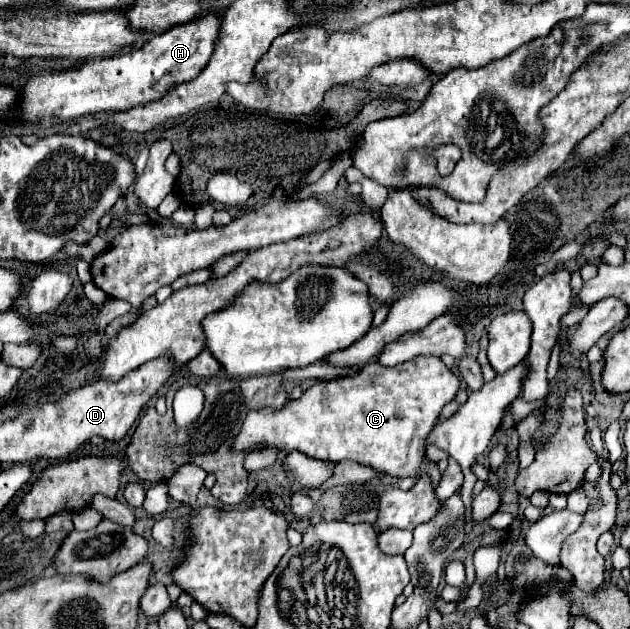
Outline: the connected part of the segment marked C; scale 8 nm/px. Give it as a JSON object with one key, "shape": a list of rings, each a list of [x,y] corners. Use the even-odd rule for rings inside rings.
{"shape":[[[415,356],[391,368],[381,366],[379,362],[369,362],[355,374],[341,376],[335,380],[315,382],[301,398],[289,400],[281,410],[263,408],[249,412],[233,442],[233,450],[241,452],[255,446],[275,446],[283,452],[299,450],[311,458],[335,464],[343,460],[353,460],[399,478],[427,474],[433,480],[433,486],[437,486],[441,470],[435,462],[425,460],[423,442],[429,430],[435,426],[443,406],[455,398],[457,390],[459,390],[459,378],[437,356]]]}

